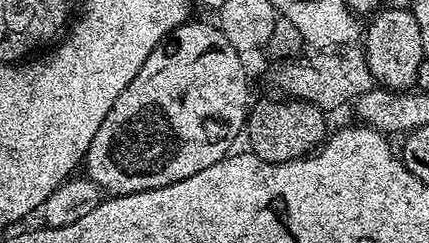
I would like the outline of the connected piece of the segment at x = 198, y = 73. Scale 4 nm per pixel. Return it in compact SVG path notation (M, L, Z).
M190 19L178 29L174 29L161 44L153 48L151 55L147 55L147 63L143 63L143 67L139 67L139 75L135 75L135 79L131 79L131 83L127 83L123 95L119 95L119 99L115 99L111 111L107 111L107 119L103 119L103 127L99 127L99 131L95 131L95 139L91 139L91 147L83 162L84 176L90 177L106 194L126 197L139 191L158 189L171 184L172 181L182 181L199 171L207 171L207 167L211 167L211 163L219 163L224 157L230 156L237 136L240 133L242 136L243 130L246 128L251 108L249 73L245 70L245 61L246 58L243 54L235 47L231 47L231 43L227 43L227 35L223 35L223 31L216 24L204 25L201 21Z

